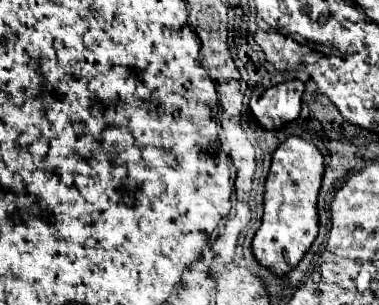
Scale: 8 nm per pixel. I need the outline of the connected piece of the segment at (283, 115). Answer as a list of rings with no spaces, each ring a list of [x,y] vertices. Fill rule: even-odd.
[[[294,79],[266,89],[256,103],[252,103],[252,115],[262,129],[276,131],[282,125],[294,121],[300,115],[300,97],[304,83]]]

